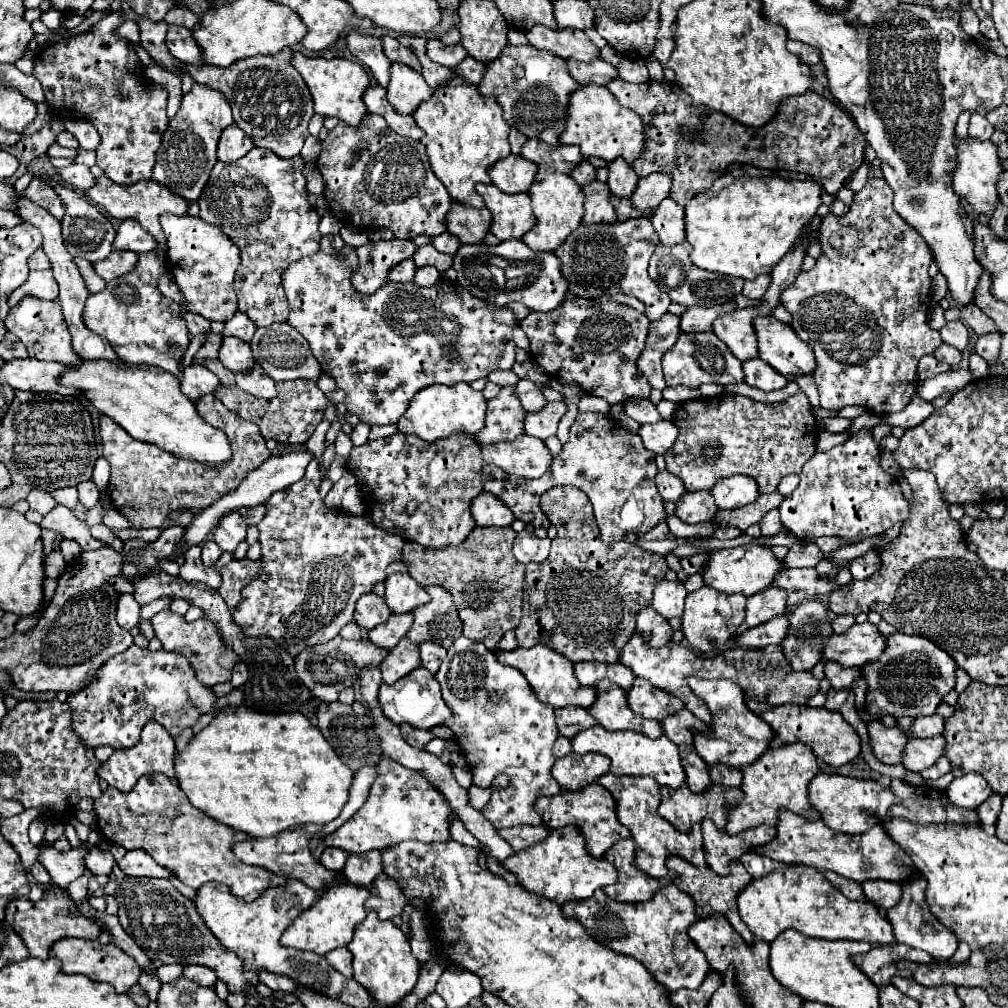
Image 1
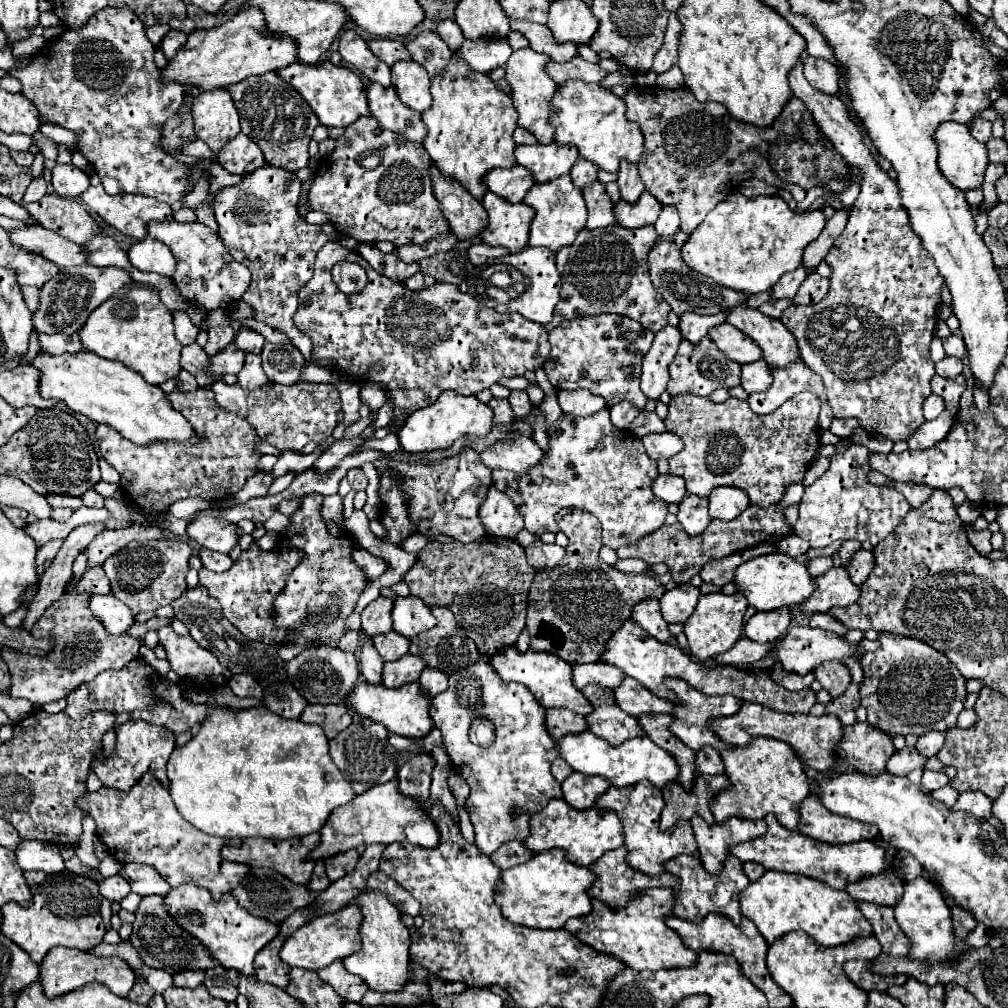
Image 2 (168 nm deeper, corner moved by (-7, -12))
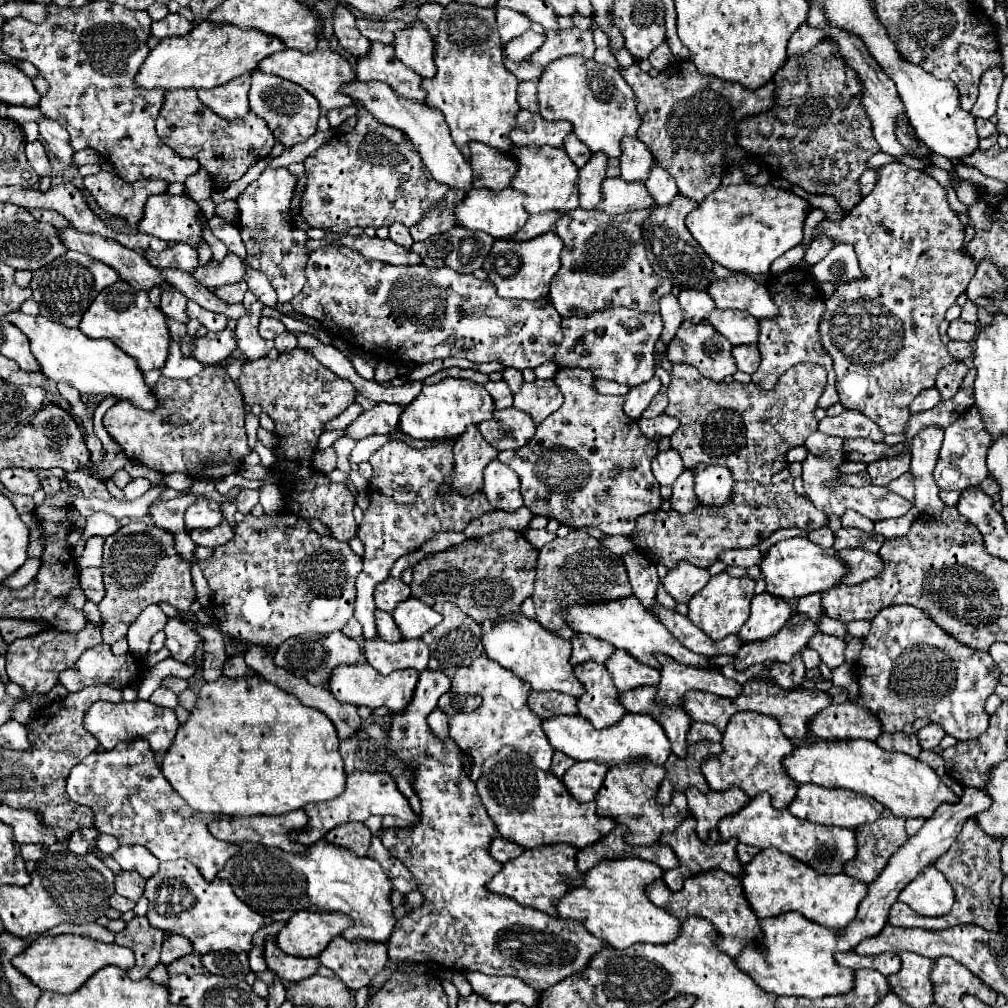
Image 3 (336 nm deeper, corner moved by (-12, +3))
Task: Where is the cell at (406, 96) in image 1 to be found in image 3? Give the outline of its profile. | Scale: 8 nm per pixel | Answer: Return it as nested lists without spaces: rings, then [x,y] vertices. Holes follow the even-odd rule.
[[[415,21],[405,29],[397,31],[393,47],[397,57],[415,73],[419,73],[423,79],[431,79],[435,75],[435,63],[433,63],[435,41],[429,29],[421,25],[421,21]]]

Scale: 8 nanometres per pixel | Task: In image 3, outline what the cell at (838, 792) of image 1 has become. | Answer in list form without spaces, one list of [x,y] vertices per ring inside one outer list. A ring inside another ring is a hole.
[[[799,785],[795,799],[789,805],[789,811],[799,819],[809,819],[813,823],[821,825],[837,825],[855,829],[863,823],[871,823],[883,813],[883,805],[879,801],[873,801],[865,793],[853,793],[849,789],[825,789],[817,785]]]

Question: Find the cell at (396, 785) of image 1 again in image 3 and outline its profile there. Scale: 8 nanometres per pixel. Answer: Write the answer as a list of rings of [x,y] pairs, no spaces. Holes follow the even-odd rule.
[[[349,773],[347,775],[347,785],[345,791],[335,797],[333,801],[321,801],[317,805],[305,805],[303,809],[309,817],[307,825],[295,835],[297,843],[301,845],[313,845],[315,841],[323,839],[325,833],[329,833],[333,827],[349,821],[365,821],[371,815],[395,815],[399,819],[415,823],[419,817],[411,811],[407,799],[401,795],[397,789],[395,781],[387,773]]]

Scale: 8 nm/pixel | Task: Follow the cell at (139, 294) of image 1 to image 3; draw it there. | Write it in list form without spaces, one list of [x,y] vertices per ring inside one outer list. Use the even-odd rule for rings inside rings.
[[[117,281],[105,287],[95,297],[95,301],[83,313],[79,329],[87,337],[111,339],[121,351],[125,351],[129,357],[137,361],[137,369],[141,369],[141,373],[147,373],[151,369],[161,369],[169,353],[171,337],[169,337],[165,315],[161,313],[161,309],[151,305],[151,301],[147,299],[147,293],[135,291],[123,281]]]

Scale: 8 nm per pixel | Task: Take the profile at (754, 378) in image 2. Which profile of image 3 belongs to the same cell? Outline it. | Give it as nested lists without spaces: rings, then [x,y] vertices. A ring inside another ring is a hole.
[[[751,343],[751,345],[735,345],[731,349],[733,353],[733,359],[735,359],[735,365],[739,371],[743,373],[753,373],[757,367],[759,367],[759,351],[757,351],[757,345]]]

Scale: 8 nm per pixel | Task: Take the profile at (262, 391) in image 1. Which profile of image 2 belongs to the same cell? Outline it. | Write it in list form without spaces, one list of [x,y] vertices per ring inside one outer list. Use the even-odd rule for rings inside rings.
[[[256,354],[246,356],[246,364],[238,374],[238,382],[242,384],[244,390],[262,388],[268,382],[268,378],[266,378],[266,374],[262,372],[262,366],[260,366],[260,356],[256,356]]]

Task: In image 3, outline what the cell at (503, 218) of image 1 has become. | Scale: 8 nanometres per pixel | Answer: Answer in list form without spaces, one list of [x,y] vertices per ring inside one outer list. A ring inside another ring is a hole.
[[[511,187],[503,189],[499,193],[493,193],[489,189],[471,189],[465,195],[465,199],[461,201],[461,205],[457,205],[457,209],[453,209],[453,215],[455,215],[455,221],[459,227],[483,231],[495,239],[507,239],[513,233],[517,233],[519,229],[523,229],[523,225],[529,217],[527,211],[523,209],[523,201],[525,201],[525,195]]]

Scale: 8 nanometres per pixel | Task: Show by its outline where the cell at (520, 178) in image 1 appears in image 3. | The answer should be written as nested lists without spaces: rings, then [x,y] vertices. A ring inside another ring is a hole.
[[[469,143],[469,163],[473,169],[473,187],[501,191],[509,187],[511,177],[517,173],[517,161],[483,143]]]

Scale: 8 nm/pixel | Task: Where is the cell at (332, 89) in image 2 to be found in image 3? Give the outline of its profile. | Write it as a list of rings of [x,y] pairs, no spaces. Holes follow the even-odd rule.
[[[319,35],[317,37],[317,47],[311,51],[311,53],[301,53],[297,49],[283,49],[279,53],[273,53],[269,57],[265,57],[257,69],[261,73],[269,73],[269,75],[277,75],[281,79],[287,79],[295,85],[301,85],[303,89],[307,89],[323,109],[339,109],[339,107],[349,107],[349,105],[355,105],[355,101],[351,101],[351,97],[343,95],[339,89],[341,85],[349,83],[355,79],[355,71],[351,69],[349,61],[343,59],[341,55],[337,55],[335,51],[329,49],[329,41]]]

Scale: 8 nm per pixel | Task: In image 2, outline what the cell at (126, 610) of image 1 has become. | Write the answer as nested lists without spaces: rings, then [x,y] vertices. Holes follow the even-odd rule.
[[[92,596],[90,610],[98,620],[102,620],[110,634],[124,634],[134,624],[132,610],[124,602],[116,600],[116,596]]]

